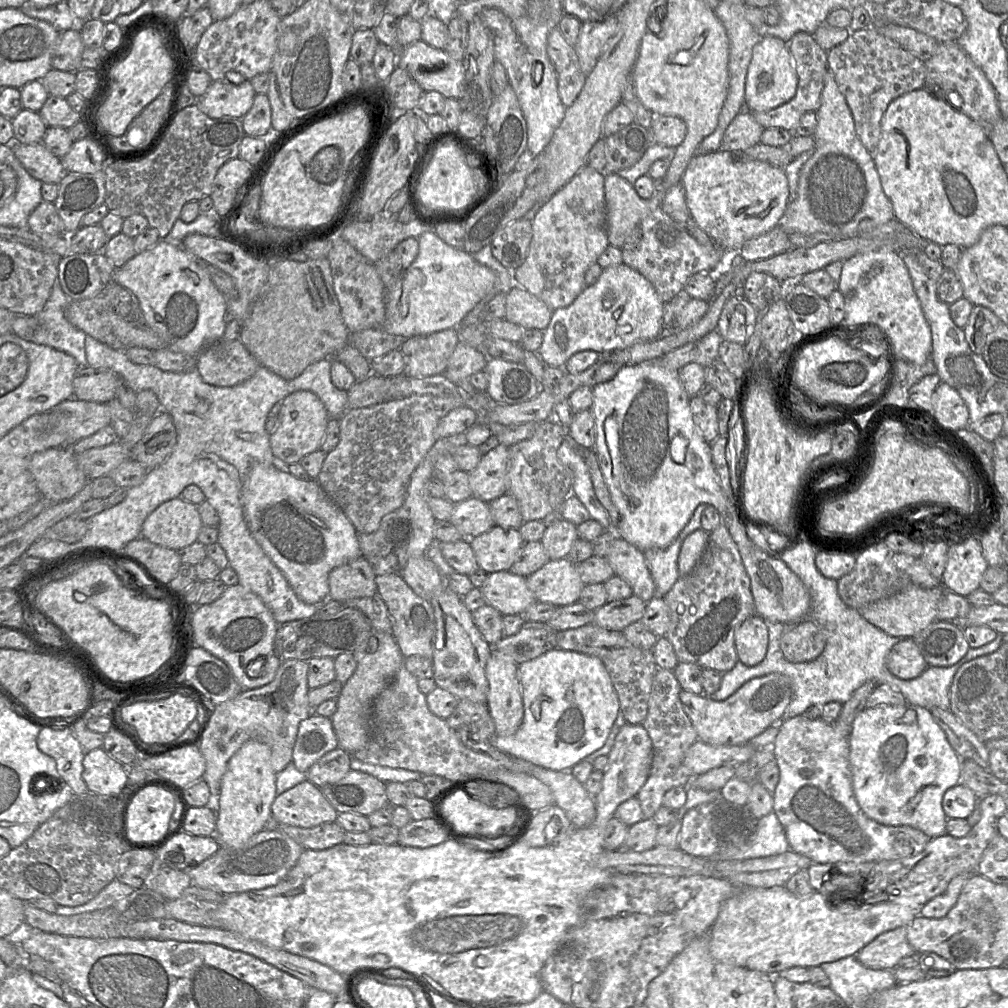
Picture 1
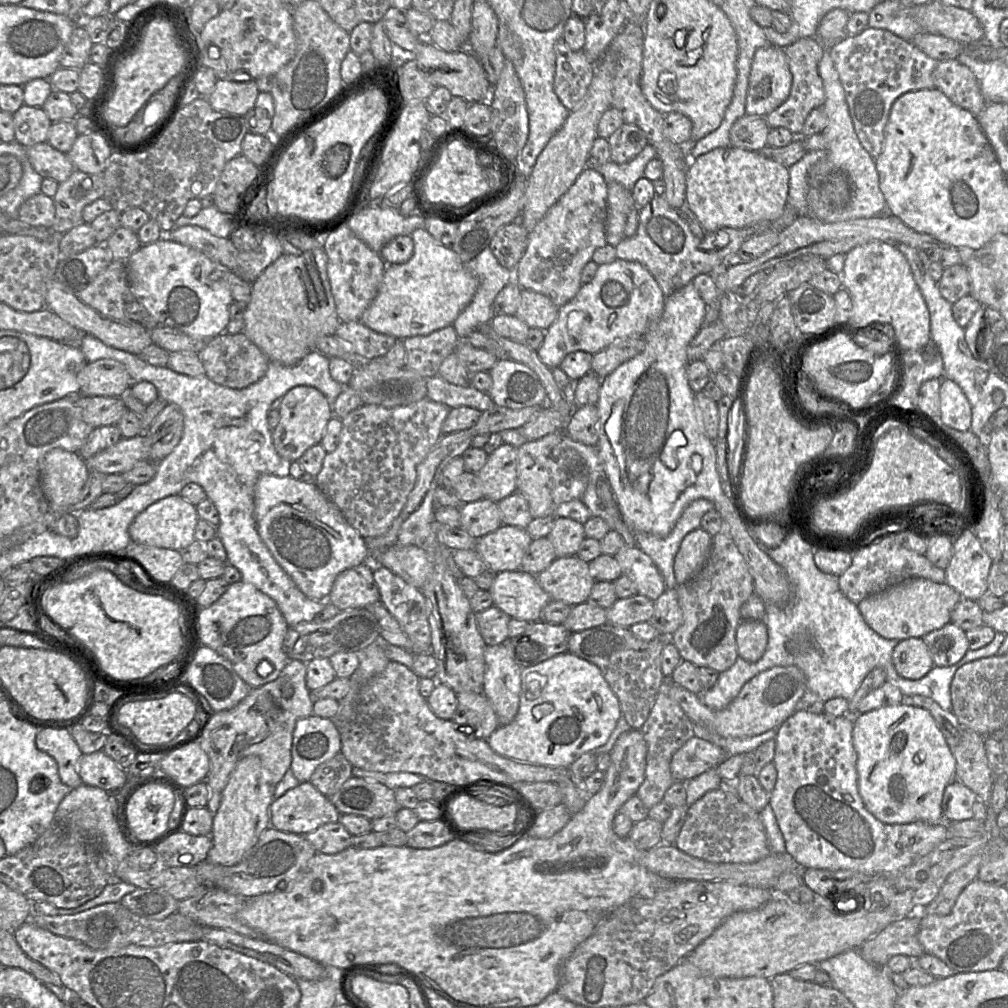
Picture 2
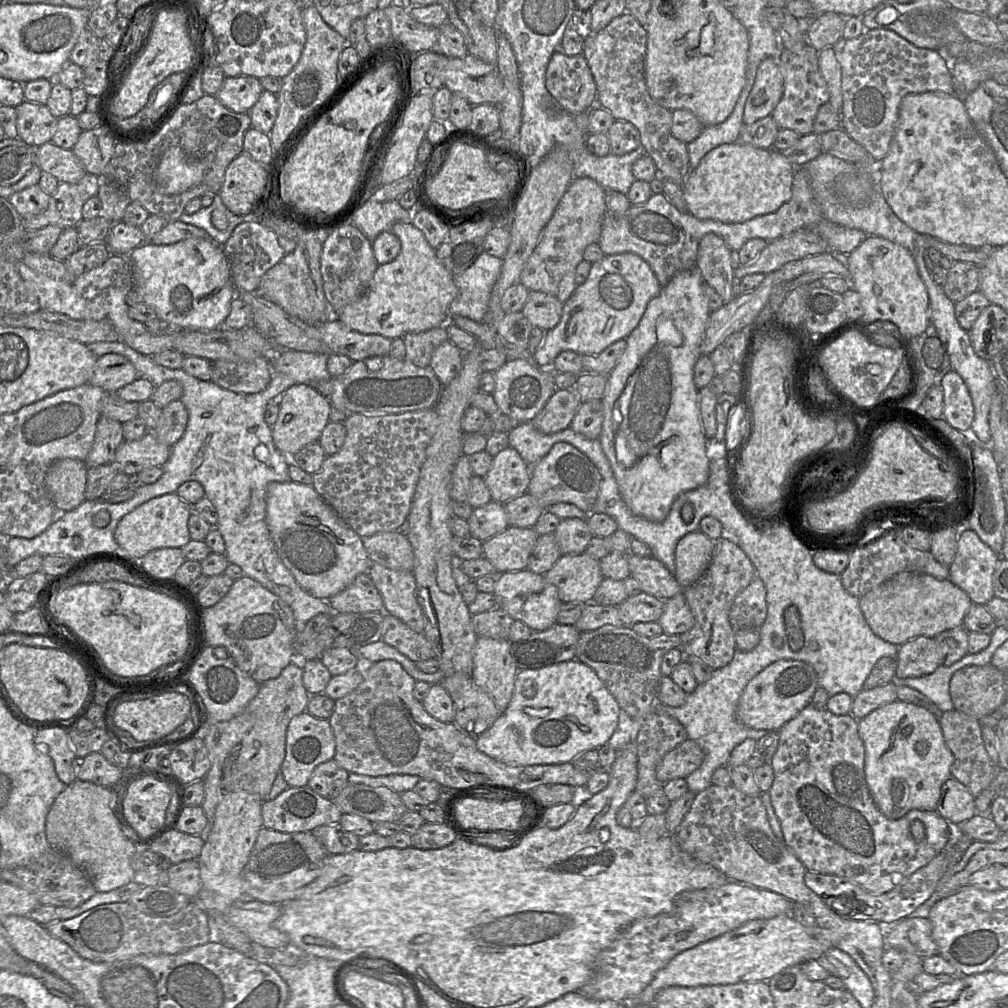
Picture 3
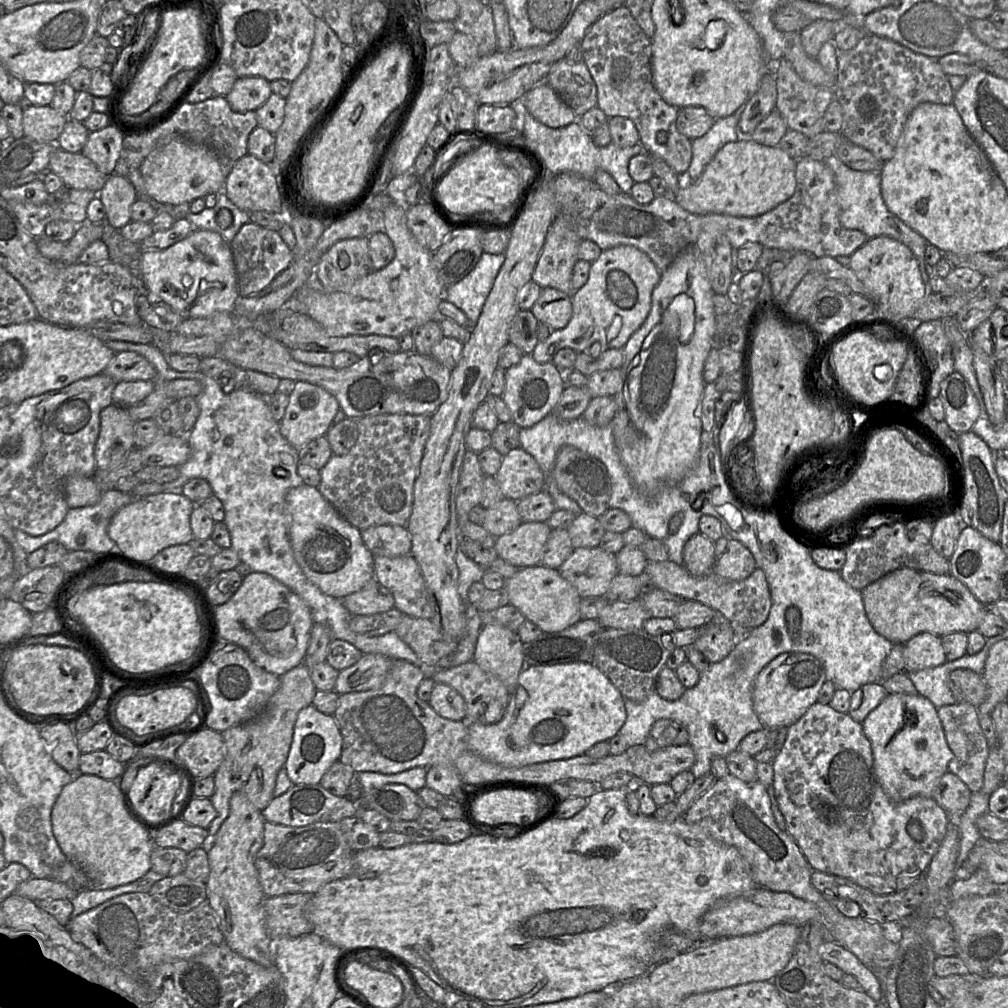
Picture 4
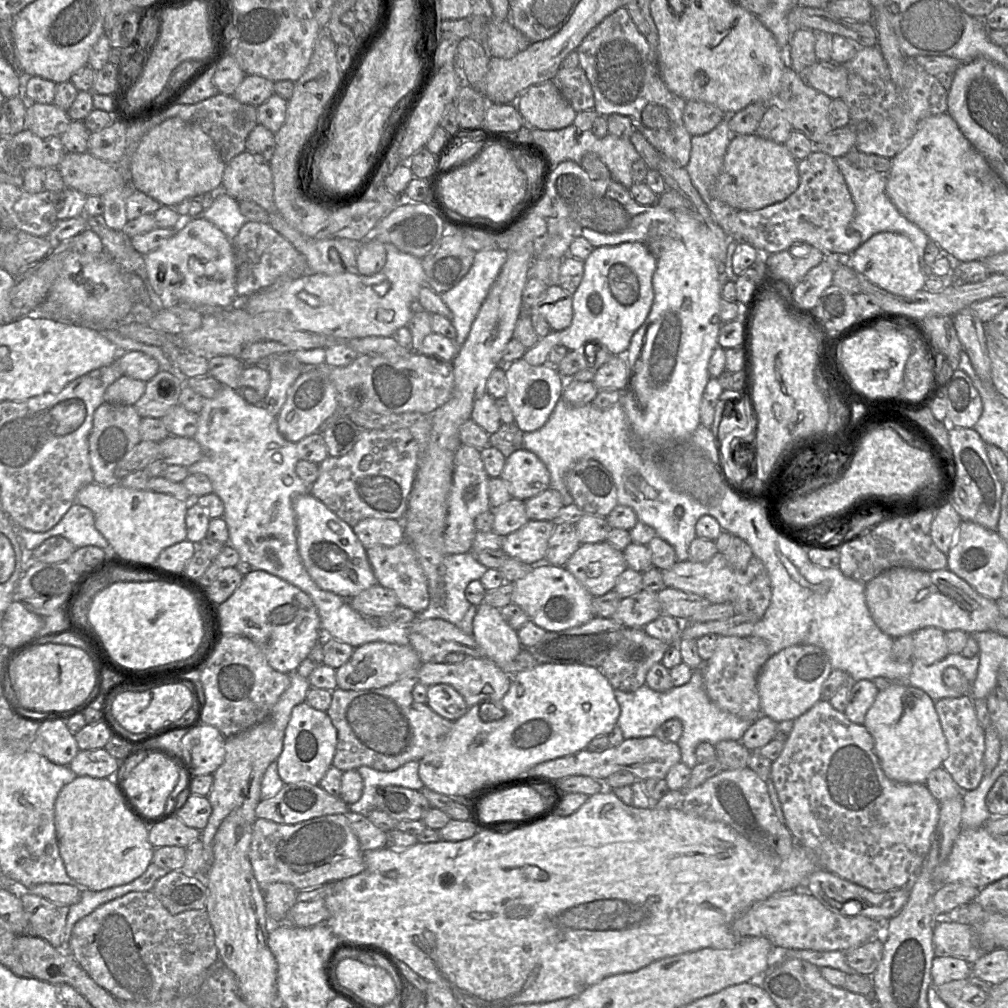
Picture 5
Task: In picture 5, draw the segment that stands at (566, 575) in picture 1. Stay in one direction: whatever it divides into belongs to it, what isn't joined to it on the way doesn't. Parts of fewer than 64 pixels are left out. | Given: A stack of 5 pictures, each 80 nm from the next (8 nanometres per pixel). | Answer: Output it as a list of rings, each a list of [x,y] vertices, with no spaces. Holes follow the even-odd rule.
[[[607,541],[581,544],[564,567],[593,597],[603,596],[612,591],[619,576],[628,568],[623,551]]]

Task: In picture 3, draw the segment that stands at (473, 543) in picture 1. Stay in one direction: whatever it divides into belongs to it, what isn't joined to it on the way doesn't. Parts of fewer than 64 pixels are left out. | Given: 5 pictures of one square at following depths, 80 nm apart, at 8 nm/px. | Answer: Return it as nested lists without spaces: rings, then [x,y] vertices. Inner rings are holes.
[[[509,526],[503,532],[482,541],[483,557],[491,562],[498,573],[527,569],[538,538],[533,527]]]

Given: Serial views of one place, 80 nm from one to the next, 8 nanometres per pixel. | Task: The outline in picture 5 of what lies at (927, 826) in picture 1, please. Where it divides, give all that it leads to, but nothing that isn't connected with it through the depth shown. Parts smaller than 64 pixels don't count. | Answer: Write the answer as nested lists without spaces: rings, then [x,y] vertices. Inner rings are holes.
[[[892,682],[885,690],[878,692],[872,706],[866,713],[864,719],[864,727],[869,732],[874,740],[874,752],[879,758],[881,768],[887,778],[899,783],[919,783],[925,784],[926,779],[931,771],[934,769],[940,768],[943,761],[948,757],[948,747],[945,736],[942,732],[942,727],[940,725],[939,717],[935,711],[934,707],[935,702],[921,689],[912,687],[908,682]]]

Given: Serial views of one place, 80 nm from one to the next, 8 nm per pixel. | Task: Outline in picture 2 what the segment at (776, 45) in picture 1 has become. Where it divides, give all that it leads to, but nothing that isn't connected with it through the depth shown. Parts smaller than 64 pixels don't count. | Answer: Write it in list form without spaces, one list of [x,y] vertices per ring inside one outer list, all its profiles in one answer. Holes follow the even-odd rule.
[[[772,44],[759,48],[749,74],[745,113],[766,116],[788,98],[791,86],[784,49]]]

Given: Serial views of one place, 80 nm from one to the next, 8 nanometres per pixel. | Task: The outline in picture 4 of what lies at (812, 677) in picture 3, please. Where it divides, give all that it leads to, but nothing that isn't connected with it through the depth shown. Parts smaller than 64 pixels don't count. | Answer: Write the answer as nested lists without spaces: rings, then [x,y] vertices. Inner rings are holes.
[[[785,652],[767,664],[755,679],[753,709],[766,729],[789,727],[815,704],[819,691],[826,681],[821,661],[812,654]]]

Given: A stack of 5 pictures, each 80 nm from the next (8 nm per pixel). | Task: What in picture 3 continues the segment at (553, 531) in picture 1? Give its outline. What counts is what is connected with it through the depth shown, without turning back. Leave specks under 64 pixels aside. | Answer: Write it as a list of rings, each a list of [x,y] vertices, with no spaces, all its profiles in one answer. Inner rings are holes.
[[[562,519],[553,532],[562,555],[581,554],[594,537],[587,524],[587,519]]]

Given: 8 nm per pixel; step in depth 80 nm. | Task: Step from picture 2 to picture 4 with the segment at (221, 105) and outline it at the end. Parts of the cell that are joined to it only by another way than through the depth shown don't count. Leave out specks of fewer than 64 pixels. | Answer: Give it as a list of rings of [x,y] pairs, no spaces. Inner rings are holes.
[[[260,76],[239,77],[225,97],[232,110],[239,113],[256,111],[263,105],[272,90],[270,82]]]

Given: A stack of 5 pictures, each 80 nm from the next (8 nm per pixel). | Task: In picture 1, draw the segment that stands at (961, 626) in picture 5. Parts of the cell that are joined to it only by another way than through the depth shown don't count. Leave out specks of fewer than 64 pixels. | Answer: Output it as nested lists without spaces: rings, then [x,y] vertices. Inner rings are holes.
[[[942,584],[932,589],[908,587],[888,598],[859,609],[861,616],[886,634],[898,638],[912,638],[937,620],[939,603],[946,590]]]

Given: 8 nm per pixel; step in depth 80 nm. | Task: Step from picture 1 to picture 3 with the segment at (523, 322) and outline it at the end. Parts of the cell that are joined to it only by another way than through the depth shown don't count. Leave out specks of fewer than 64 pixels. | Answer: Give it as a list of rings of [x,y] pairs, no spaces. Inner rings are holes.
[[[530,290],[522,313],[533,327],[546,331],[553,329],[560,321],[564,303],[545,292]]]

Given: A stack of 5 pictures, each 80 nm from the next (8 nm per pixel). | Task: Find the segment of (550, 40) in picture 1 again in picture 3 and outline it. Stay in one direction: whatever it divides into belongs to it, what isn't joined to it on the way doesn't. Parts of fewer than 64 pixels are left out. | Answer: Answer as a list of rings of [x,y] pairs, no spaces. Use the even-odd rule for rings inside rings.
[[[558,48],[546,70],[546,88],[573,116],[596,104],[596,82],[583,54],[567,56]]]

